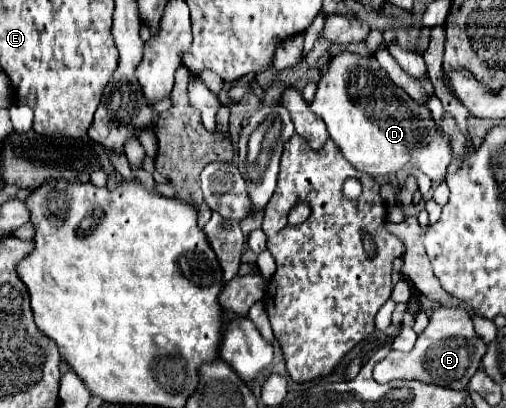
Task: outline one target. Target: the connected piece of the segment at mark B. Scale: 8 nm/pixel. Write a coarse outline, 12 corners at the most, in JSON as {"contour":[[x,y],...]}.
{"contour":[[437,308],[411,352],[389,352],[377,382],[465,390],[485,354],[465,308]]}

